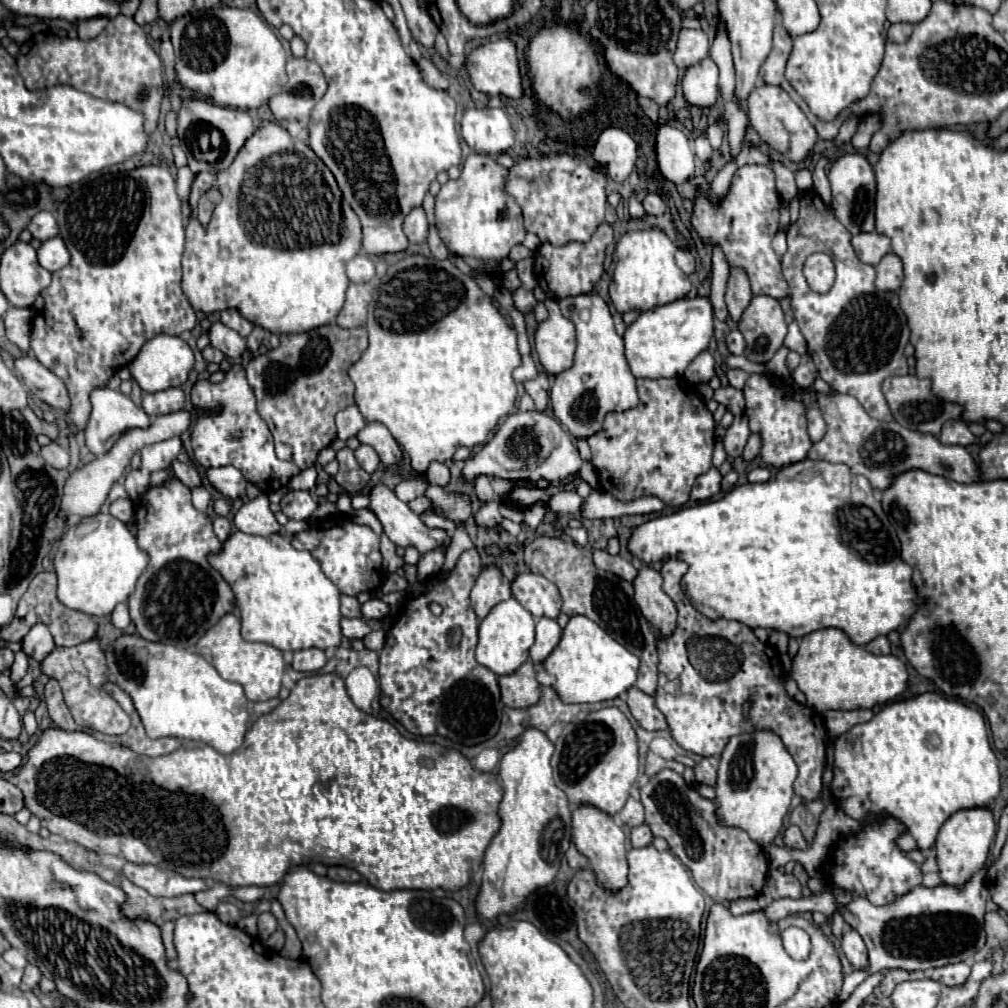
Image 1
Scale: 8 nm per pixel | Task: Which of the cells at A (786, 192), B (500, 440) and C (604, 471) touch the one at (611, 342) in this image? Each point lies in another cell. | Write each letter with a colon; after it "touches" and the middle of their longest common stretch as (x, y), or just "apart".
A: apart
B: touches (563, 425)
C: touches (617, 411)

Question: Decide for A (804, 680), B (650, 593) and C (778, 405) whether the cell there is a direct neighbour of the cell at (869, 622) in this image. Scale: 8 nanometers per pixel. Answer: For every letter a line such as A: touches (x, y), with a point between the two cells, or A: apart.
A: touches (836, 628)
B: touches (648, 564)
C: touches (799, 460)

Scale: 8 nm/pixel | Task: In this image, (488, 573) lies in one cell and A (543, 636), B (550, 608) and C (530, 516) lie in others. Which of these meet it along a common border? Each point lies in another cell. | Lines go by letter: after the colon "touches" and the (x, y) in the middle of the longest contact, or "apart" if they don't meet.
A: apart
B: touches (510, 590)
C: apart

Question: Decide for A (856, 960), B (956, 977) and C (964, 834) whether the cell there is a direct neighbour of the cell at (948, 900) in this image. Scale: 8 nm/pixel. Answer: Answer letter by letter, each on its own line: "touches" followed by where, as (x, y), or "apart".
A: touches (864, 944)
B: touches (949, 964)
C: touches (965, 880)

